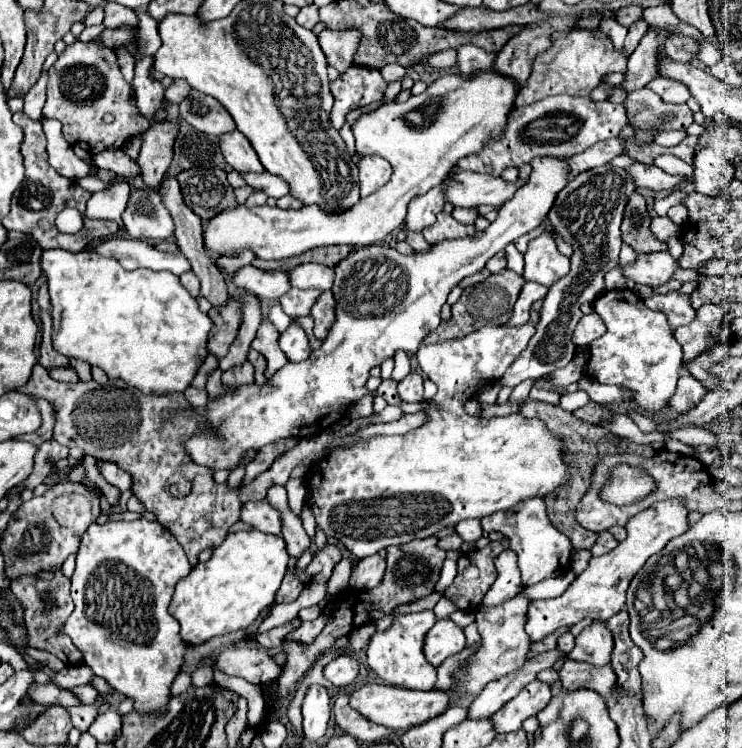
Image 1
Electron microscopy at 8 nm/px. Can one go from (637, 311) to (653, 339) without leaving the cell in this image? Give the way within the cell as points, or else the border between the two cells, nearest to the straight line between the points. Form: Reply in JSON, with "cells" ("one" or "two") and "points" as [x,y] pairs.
{"cells":"one","points":[[641,325]]}

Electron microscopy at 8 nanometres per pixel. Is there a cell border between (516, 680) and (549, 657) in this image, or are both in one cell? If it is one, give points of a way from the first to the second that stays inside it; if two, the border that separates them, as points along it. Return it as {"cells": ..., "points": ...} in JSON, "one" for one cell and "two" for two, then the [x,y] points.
{"cells":"one","points":[[533,666]]}

